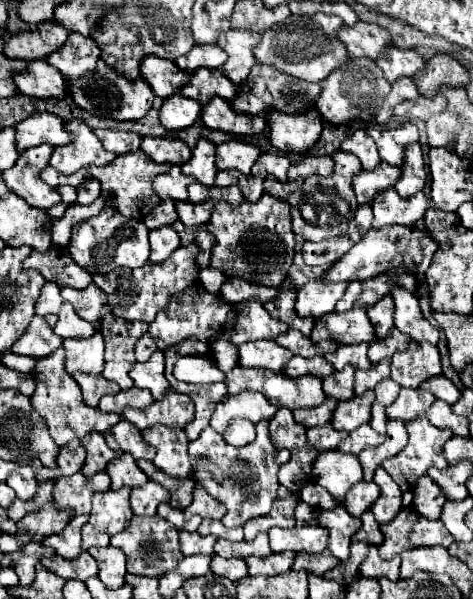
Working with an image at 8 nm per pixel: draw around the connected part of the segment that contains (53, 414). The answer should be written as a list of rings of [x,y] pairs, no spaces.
[[[63,347],[55,349],[51,355],[39,359],[39,363],[35,365],[35,371],[33,371],[33,379],[37,383],[35,393],[31,397],[33,409],[47,421],[49,433],[59,447],[67,445],[73,439],[81,439],[81,437],[85,437],[85,433],[91,433],[91,431],[105,433],[105,429],[111,429],[113,425],[117,425],[121,421],[121,417],[115,413],[103,415],[103,413],[99,413],[99,409],[87,407],[83,403],[79,385],[73,381],[73,377],[69,373],[65,373],[65,349]]]

